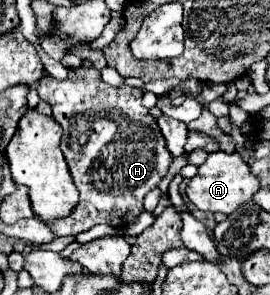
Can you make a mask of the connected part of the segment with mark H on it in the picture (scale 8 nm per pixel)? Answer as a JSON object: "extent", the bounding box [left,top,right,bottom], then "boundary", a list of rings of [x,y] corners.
{"extent":[38,67,172,235],"boundary":[[[78,67],[78,69],[70,69],[68,77],[62,81],[50,75],[42,77],[38,95],[42,101],[52,105],[52,117],[64,131],[60,149],[70,167],[74,185],[80,191],[78,209],[74,209],[70,217],[56,221],[54,225],[48,225],[48,227],[56,235],[78,235],[98,223],[106,223],[112,227],[124,227],[132,223],[144,211],[142,209],[144,195],[160,183],[160,179],[166,175],[172,163],[172,157],[164,147],[164,139],[156,125],[156,119],[142,105],[142,89],[112,87],[102,81],[100,71],[96,71],[94,67],[88,67],[88,69]]]}

